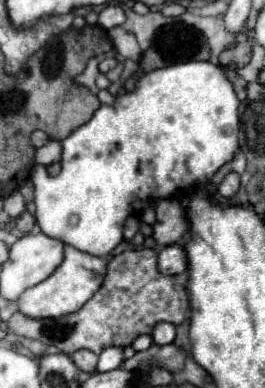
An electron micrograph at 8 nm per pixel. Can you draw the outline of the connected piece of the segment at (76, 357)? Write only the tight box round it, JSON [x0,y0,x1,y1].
[72,350,98,372]

